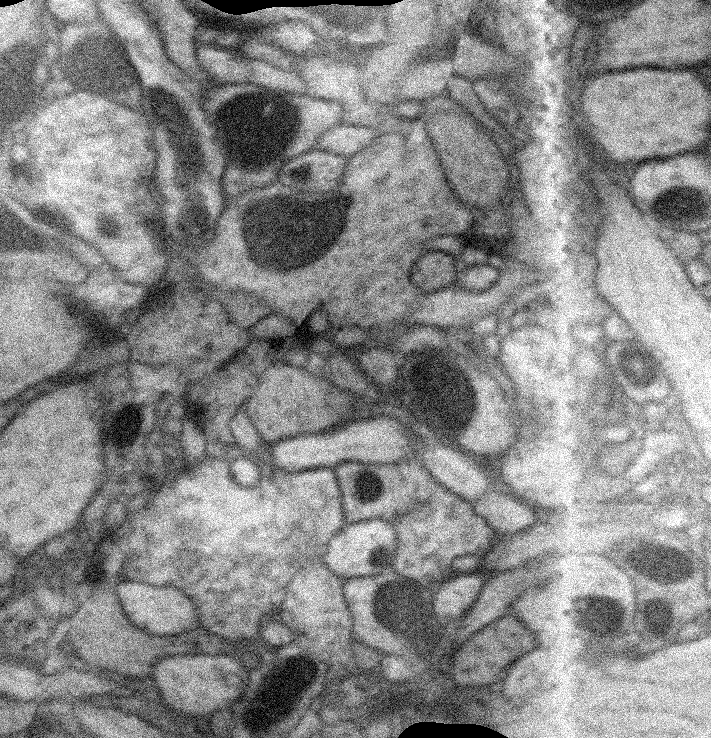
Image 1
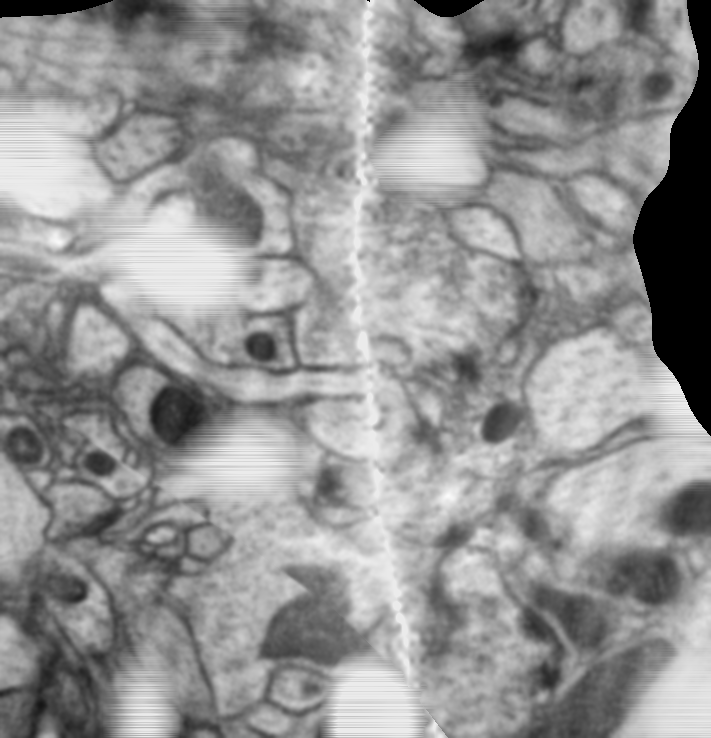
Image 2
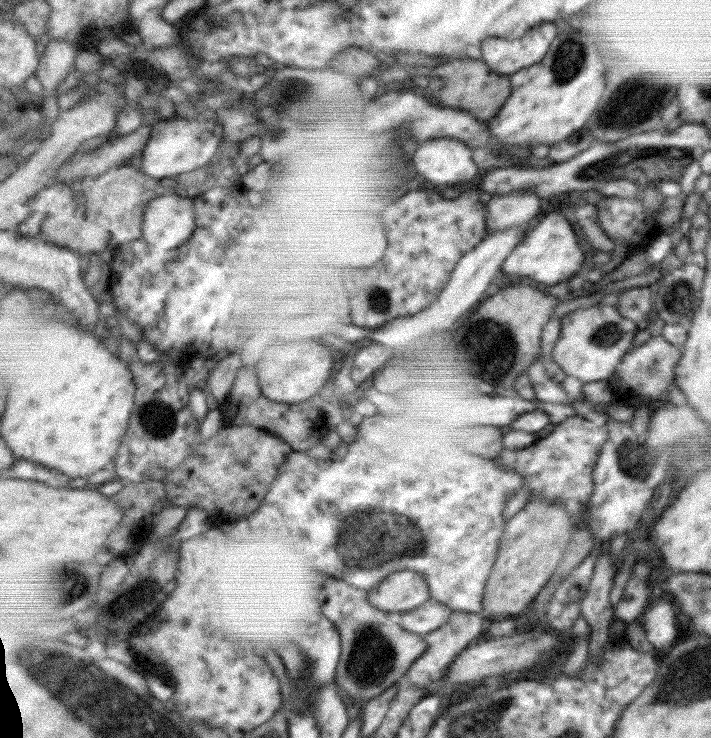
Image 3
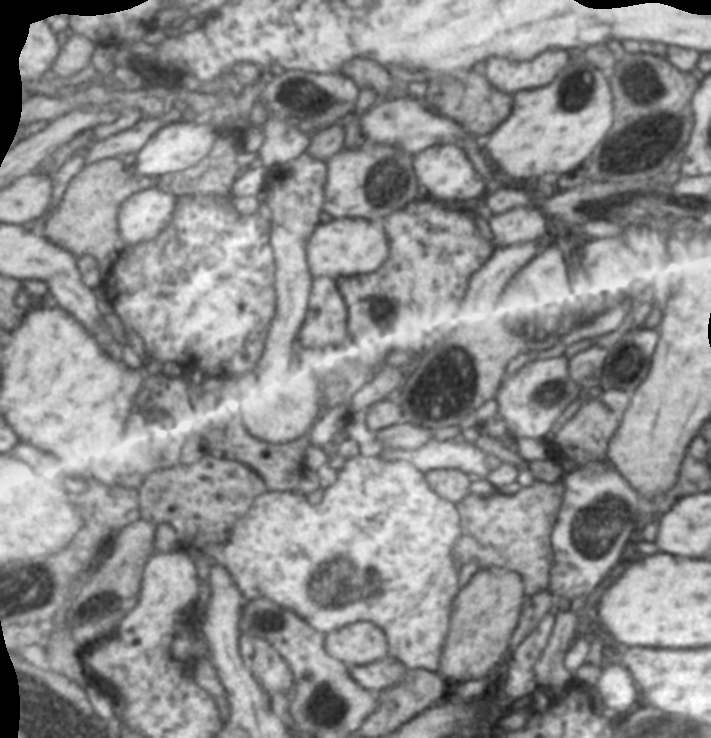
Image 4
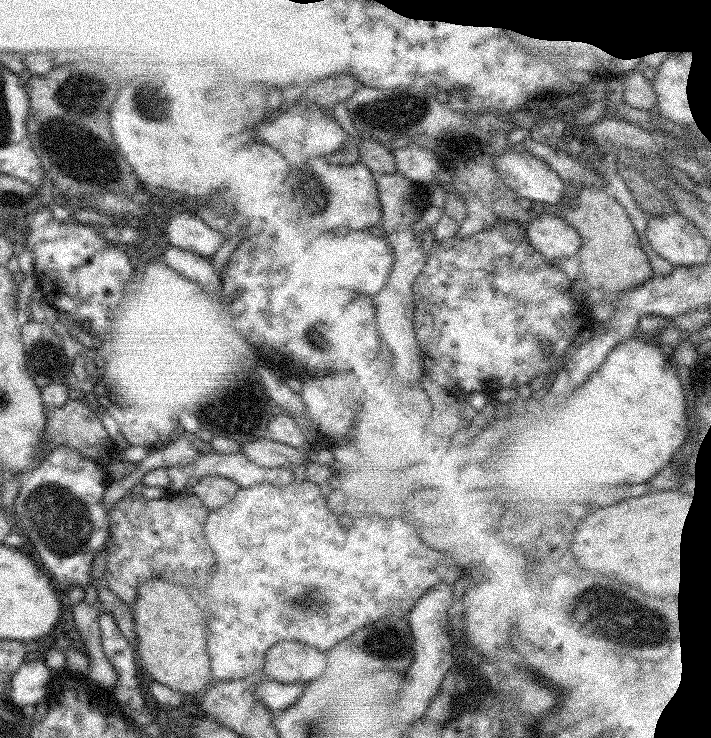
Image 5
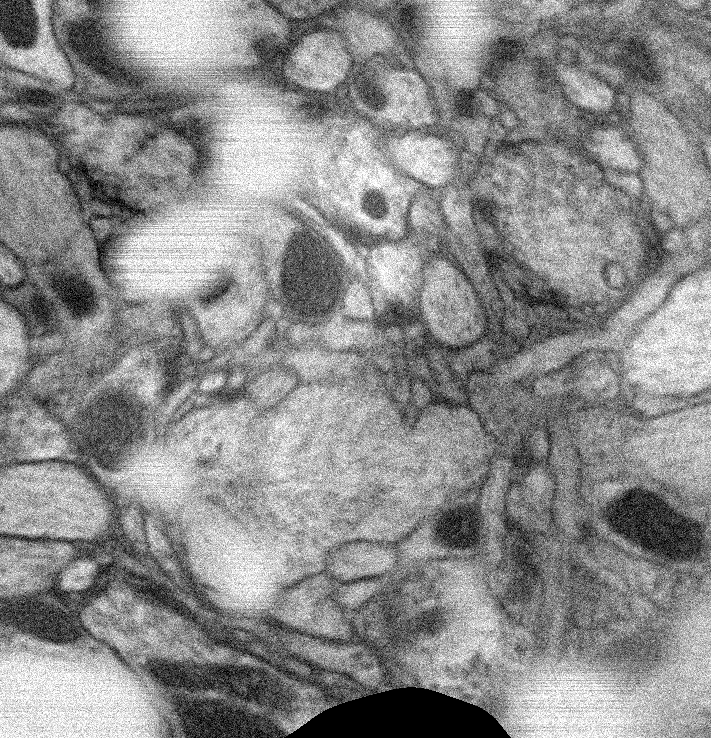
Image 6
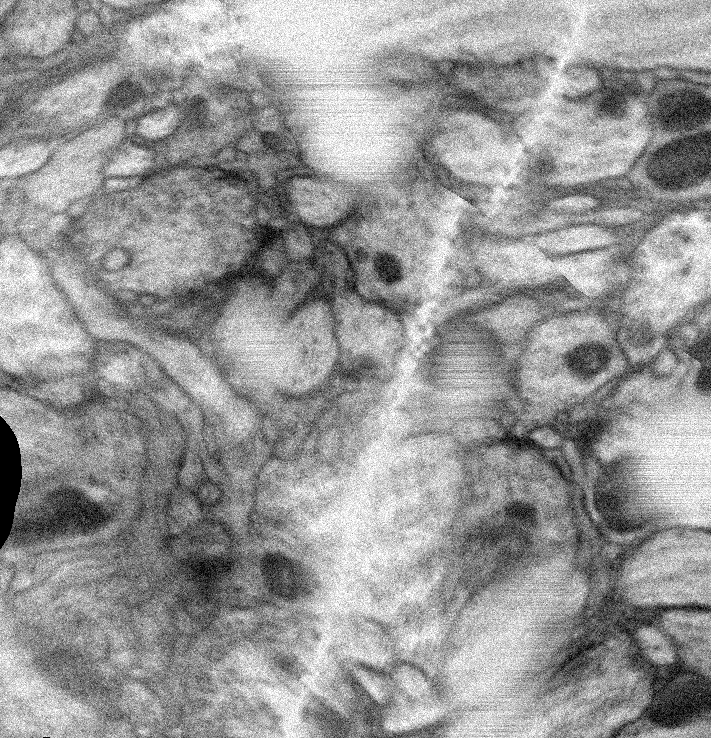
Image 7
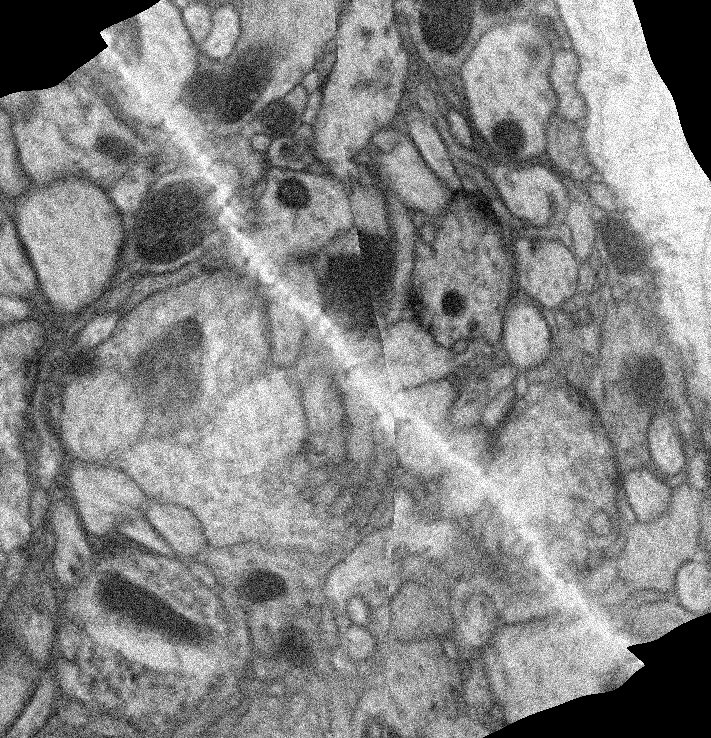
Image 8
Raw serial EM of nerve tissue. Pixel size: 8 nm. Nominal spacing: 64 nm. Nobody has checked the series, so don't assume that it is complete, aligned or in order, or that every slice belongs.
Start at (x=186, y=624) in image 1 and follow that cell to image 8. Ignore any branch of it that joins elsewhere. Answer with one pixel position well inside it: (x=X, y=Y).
(x=648, y=497)

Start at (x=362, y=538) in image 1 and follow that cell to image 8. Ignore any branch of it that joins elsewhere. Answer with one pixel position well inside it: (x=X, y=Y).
(x=528, y=340)

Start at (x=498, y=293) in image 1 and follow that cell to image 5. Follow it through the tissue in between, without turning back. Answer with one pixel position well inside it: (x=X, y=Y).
(x=238, y=468)

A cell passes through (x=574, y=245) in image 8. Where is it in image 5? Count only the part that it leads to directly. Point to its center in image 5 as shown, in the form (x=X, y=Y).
(x=306, y=133)

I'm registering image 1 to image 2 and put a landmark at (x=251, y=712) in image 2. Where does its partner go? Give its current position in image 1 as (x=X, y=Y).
(x=363, y=142)

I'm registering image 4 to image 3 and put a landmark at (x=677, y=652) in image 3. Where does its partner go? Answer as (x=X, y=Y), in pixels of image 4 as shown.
(x=635, y=717)

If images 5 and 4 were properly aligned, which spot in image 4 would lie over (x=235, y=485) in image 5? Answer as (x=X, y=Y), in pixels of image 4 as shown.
(x=428, y=473)

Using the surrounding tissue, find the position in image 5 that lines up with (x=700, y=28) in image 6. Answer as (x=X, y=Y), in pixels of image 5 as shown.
(x=652, y=124)

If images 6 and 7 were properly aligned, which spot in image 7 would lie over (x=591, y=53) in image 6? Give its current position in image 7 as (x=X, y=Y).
(x=160, y=90)

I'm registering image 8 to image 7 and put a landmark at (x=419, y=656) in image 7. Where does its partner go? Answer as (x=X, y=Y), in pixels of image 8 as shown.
(x=136, y=470)

